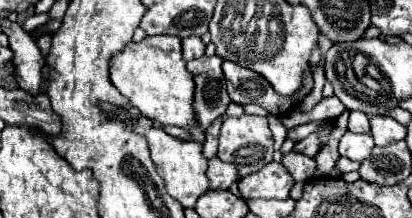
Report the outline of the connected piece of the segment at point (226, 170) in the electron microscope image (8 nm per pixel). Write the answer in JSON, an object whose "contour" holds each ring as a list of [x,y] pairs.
{"contour":[[[212,157],[208,161],[206,177],[210,181],[210,189],[230,189],[230,185],[238,179],[236,167],[230,163],[218,161],[218,157]]]}

